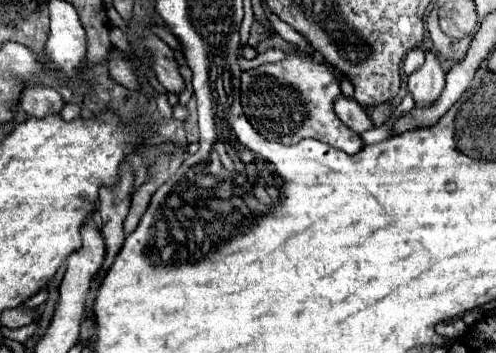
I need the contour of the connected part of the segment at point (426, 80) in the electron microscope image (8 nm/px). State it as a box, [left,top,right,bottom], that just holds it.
[408,51,444,107]

